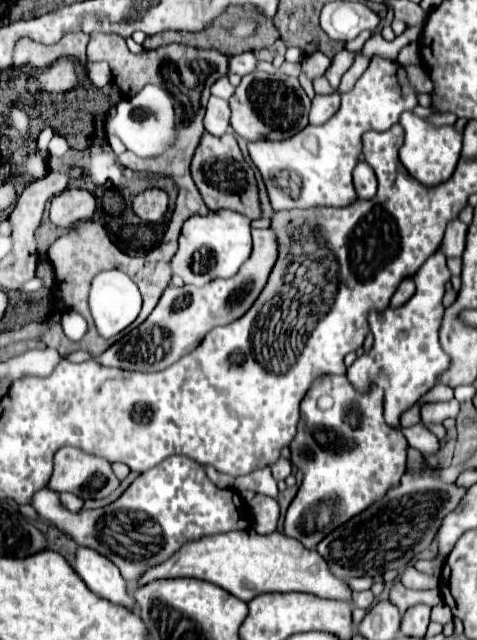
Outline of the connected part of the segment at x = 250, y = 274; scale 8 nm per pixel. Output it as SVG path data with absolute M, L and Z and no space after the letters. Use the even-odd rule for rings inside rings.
M253 229L253 253L241 265L235 277L217 279L207 283L205 287L193 287L193 285L169 287L165 289L153 313L139 327L131 329L107 351L103 351L99 357L93 357L89 351L75 351L67 359L75 363L93 359L99 365L117 367L125 371L141 371L141 373L163 371L165 367L179 361L183 355L197 349L197 345L213 327L227 325L243 317L251 309L253 301L257 301L257 297L261 295L261 289L265 289L269 273L273 271L273 263L277 263L277 235L273 235L271 229Z

